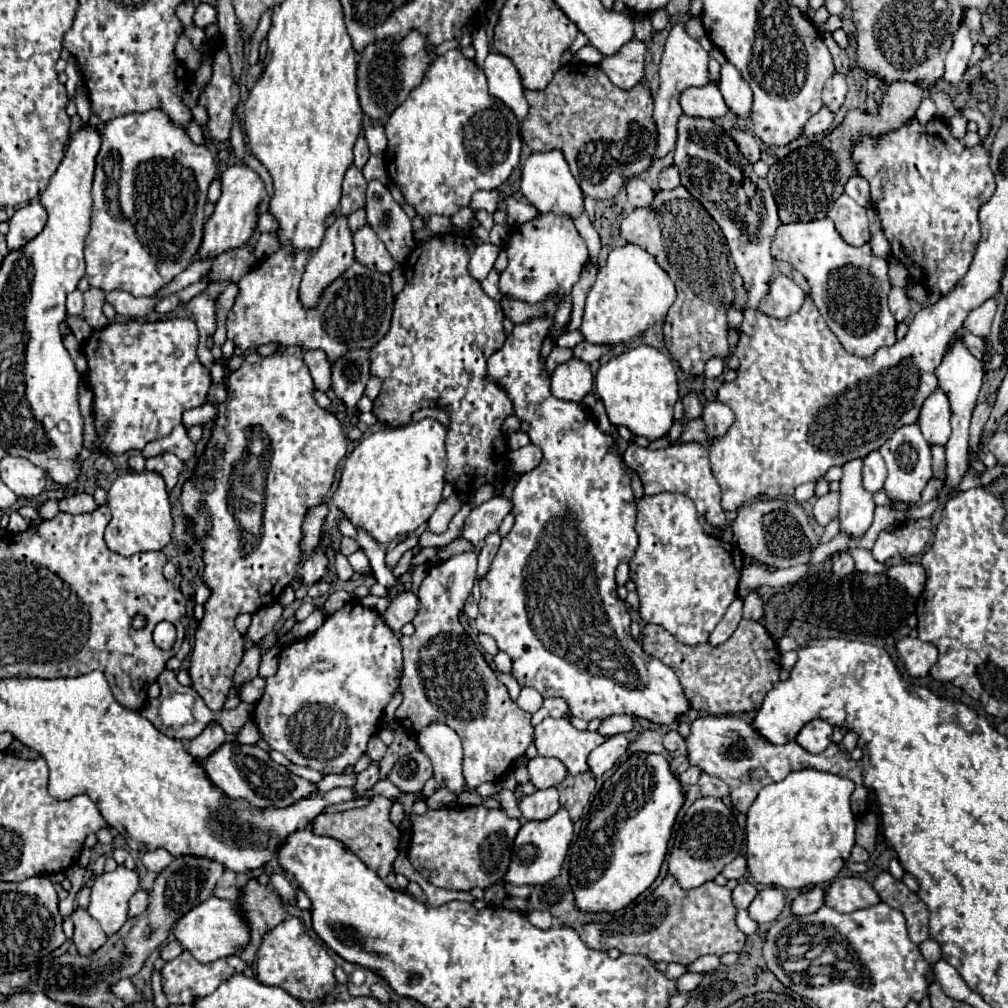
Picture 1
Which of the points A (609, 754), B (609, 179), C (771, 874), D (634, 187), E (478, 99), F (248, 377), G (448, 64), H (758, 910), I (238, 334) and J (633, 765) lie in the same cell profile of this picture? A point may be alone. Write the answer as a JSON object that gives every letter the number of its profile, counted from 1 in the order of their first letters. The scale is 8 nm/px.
{"A":1,"B":2,"C":3,"D":4,"E":5,"F":6,"G":5,"H":7,"I":8,"J":9}

